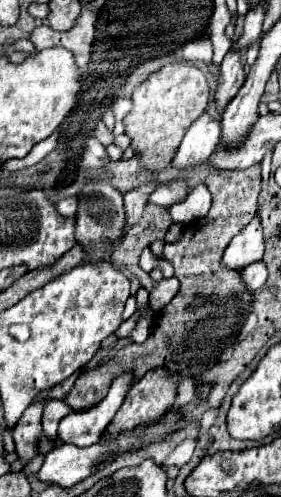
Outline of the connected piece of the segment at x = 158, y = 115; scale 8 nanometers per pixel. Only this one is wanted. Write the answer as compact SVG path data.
M168 64L134 90L134 108L124 118L124 126L126 134L132 138L132 148L142 156L146 170L160 172L172 162L172 154L176 154L188 126L206 110L208 96L206 76L190 64Z

